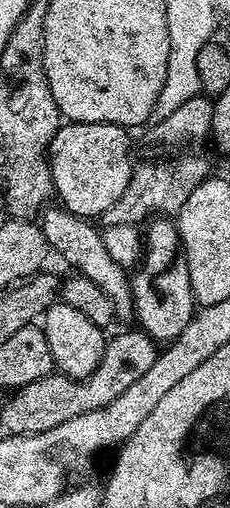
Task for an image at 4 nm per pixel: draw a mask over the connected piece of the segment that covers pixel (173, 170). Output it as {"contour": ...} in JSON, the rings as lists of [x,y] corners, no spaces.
{"contour":[[[199,95],[195,99],[187,99],[187,103],[183,103],[183,107],[171,111],[171,115],[167,115],[167,119],[153,121],[145,131],[145,142],[141,145],[142,161],[138,160],[134,164],[131,179],[127,183],[127,191],[123,191],[123,195],[119,195],[119,199],[115,203],[111,203],[111,207],[107,207],[107,211],[101,214],[99,221],[102,226],[140,226],[158,215],[175,215],[181,210],[183,203],[187,203],[191,191],[195,191],[195,187],[199,187],[199,183],[203,183],[205,178],[210,176],[209,149],[211,153],[213,136],[213,101],[210,98]]]}

